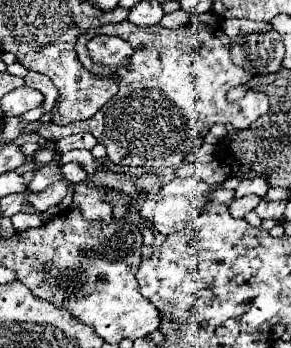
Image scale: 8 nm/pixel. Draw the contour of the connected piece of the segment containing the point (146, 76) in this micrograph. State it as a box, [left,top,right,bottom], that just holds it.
[23,20,269,170]

